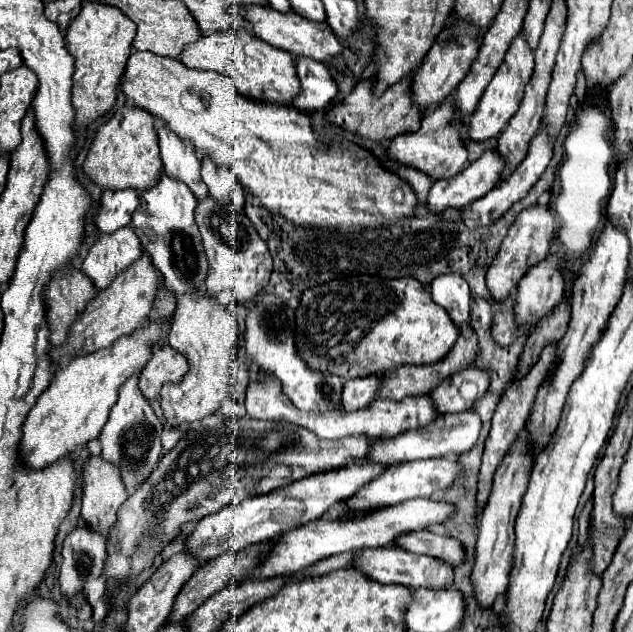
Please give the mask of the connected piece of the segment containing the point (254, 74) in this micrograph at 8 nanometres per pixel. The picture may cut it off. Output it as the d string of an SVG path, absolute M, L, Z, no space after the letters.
M230 28L230 30L218 30L214 34L204 34L198 38L198 42L190 42L190 46L186 46L186 50L182 50L178 60L184 62L184 66L188 68L214 70L230 76L234 80L236 90L252 100L288 106L292 98L300 92L300 82L294 68L294 56L266 44L264 40L254 36L248 28Z

